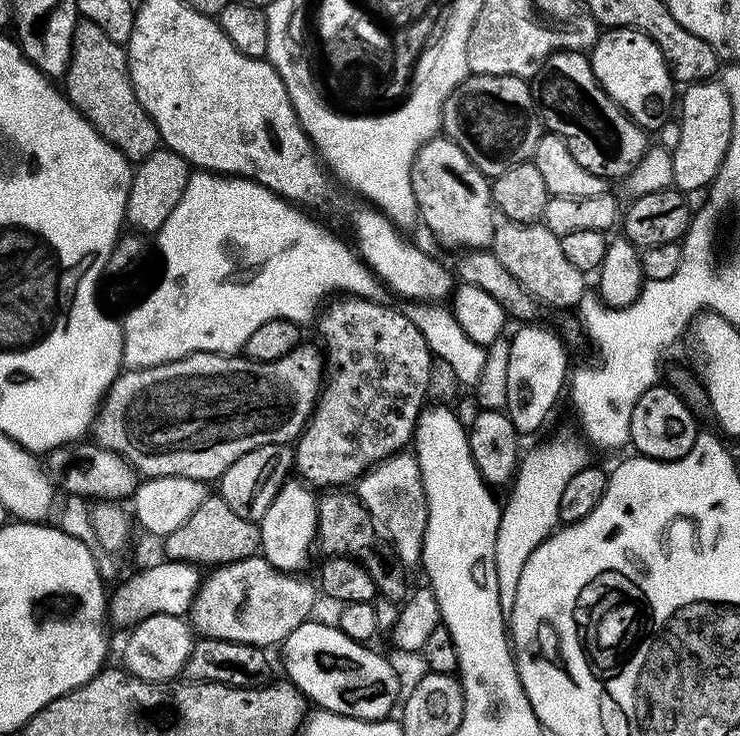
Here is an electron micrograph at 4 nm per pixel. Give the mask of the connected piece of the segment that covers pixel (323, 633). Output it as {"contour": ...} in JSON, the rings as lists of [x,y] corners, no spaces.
{"contour":[[[316,618],[308,619],[302,626],[298,626],[298,630],[294,630],[294,634],[290,634],[285,638],[282,645],[282,651],[284,651],[284,668],[288,671],[287,679],[295,688],[299,689],[304,696],[307,696],[309,701],[311,701],[317,709],[325,712],[333,712],[334,714],[342,714],[350,718],[358,718],[359,720],[386,720],[393,715],[392,707],[394,707],[395,704],[397,707],[398,701],[401,699],[402,688],[400,692],[400,676],[396,673],[395,666],[392,665],[386,657],[379,656],[379,654],[372,649],[372,646],[369,646],[367,643],[360,643],[354,638],[348,637],[335,623],[319,624]]]}

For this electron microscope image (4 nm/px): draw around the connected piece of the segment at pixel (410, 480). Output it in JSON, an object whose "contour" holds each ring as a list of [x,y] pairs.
{"contour":[[[411,451],[395,452],[380,464],[375,464],[360,477],[354,488],[361,504],[386,533],[396,550],[396,556],[406,566],[419,565],[424,554],[424,535],[428,525],[428,503],[424,493],[424,475],[420,462]]]}

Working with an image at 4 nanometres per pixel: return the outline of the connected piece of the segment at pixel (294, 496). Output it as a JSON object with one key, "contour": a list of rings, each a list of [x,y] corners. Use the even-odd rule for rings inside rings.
{"contour":[[[290,478],[284,485],[282,486],[282,490],[278,490],[278,494],[274,498],[274,502],[270,502],[270,510],[266,510],[266,514],[263,518],[258,521],[260,526],[260,552],[262,553],[265,560],[269,560],[269,562],[276,567],[278,570],[282,570],[283,572],[290,572],[293,574],[303,573],[305,570],[304,567],[308,564],[308,559],[312,556],[312,548],[314,552],[314,545],[316,544],[316,527],[318,526],[318,496],[315,491],[309,485],[305,484],[303,480],[299,478]]]}

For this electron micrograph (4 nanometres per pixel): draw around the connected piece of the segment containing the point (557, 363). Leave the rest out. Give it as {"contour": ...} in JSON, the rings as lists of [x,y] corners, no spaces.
{"contour":[[[528,322],[523,326],[517,327],[513,336],[510,336],[509,358],[509,398],[507,411],[512,417],[512,422],[520,434],[526,432],[536,432],[548,420],[548,415],[552,412],[552,407],[556,404],[556,399],[566,388],[566,381],[570,376],[570,367],[568,368],[568,352],[565,341],[561,339],[555,331],[543,328],[540,322]]]}

